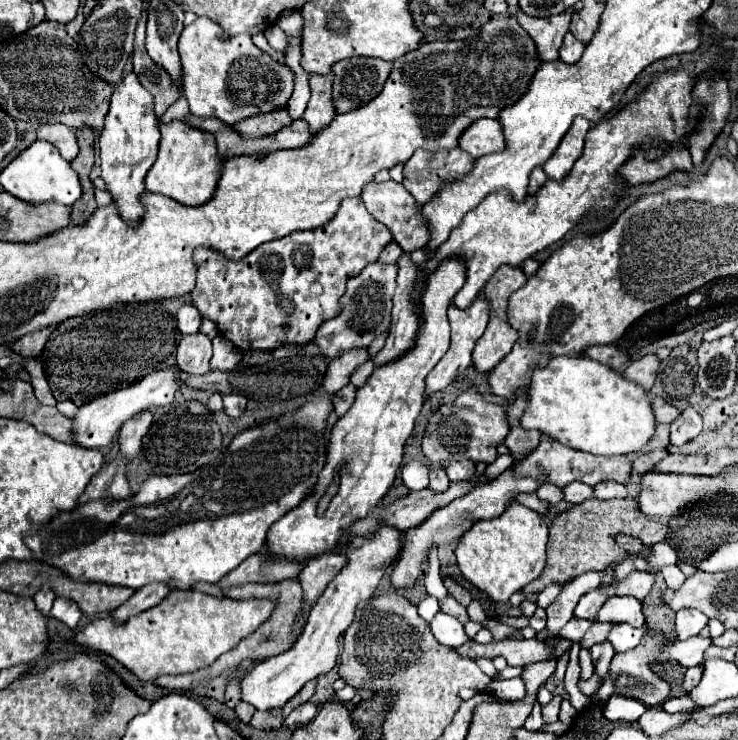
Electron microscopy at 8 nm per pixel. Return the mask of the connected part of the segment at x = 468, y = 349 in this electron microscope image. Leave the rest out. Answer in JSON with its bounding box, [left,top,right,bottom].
[426,293,490,397]

